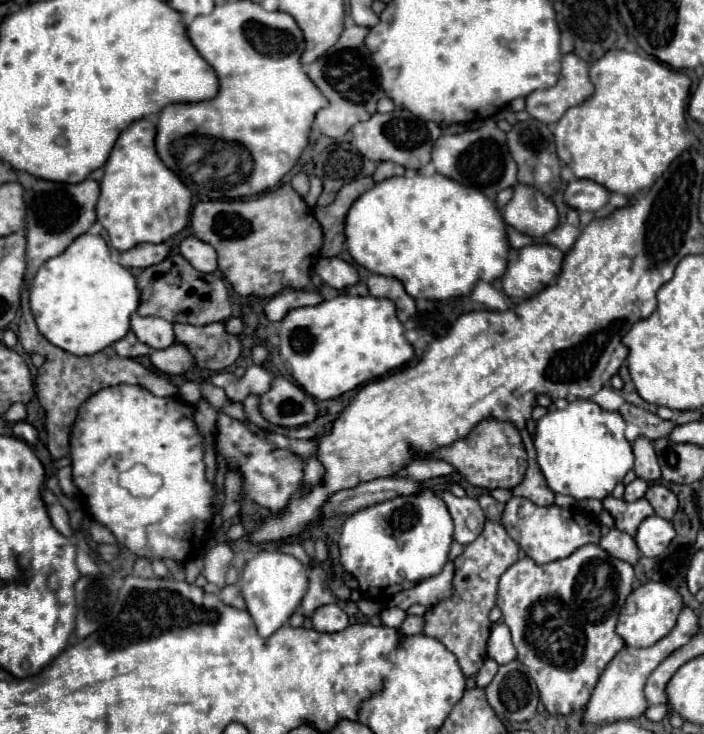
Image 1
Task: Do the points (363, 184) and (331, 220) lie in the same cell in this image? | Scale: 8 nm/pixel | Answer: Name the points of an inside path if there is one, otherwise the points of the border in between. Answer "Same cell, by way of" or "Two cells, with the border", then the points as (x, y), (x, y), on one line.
Same cell, by way of (343, 199)

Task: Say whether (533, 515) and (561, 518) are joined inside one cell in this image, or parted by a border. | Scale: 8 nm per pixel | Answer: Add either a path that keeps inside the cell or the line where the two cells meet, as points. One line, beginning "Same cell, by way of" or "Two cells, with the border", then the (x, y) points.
Same cell, by way of (543, 523)

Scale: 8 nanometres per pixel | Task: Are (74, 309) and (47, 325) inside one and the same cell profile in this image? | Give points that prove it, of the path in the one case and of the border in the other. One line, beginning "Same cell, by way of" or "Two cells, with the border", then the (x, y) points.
Same cell, by way of (60, 314)

